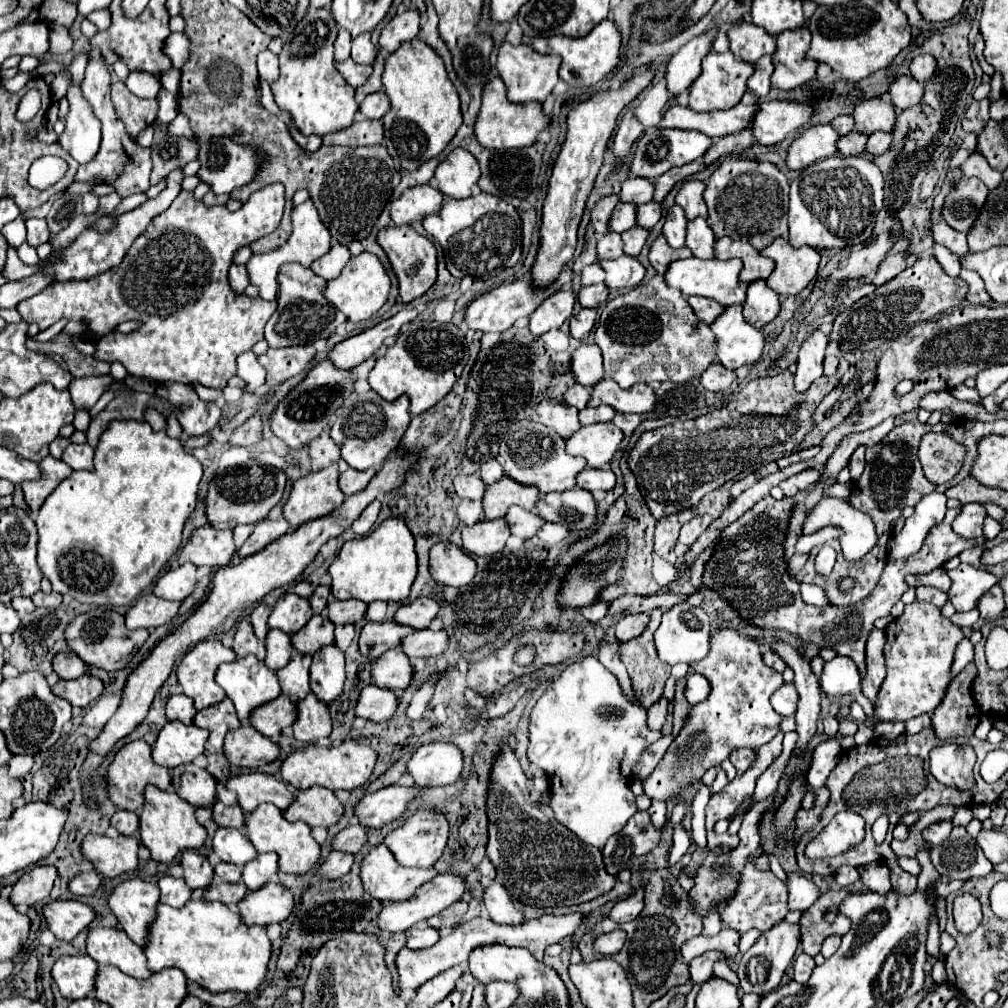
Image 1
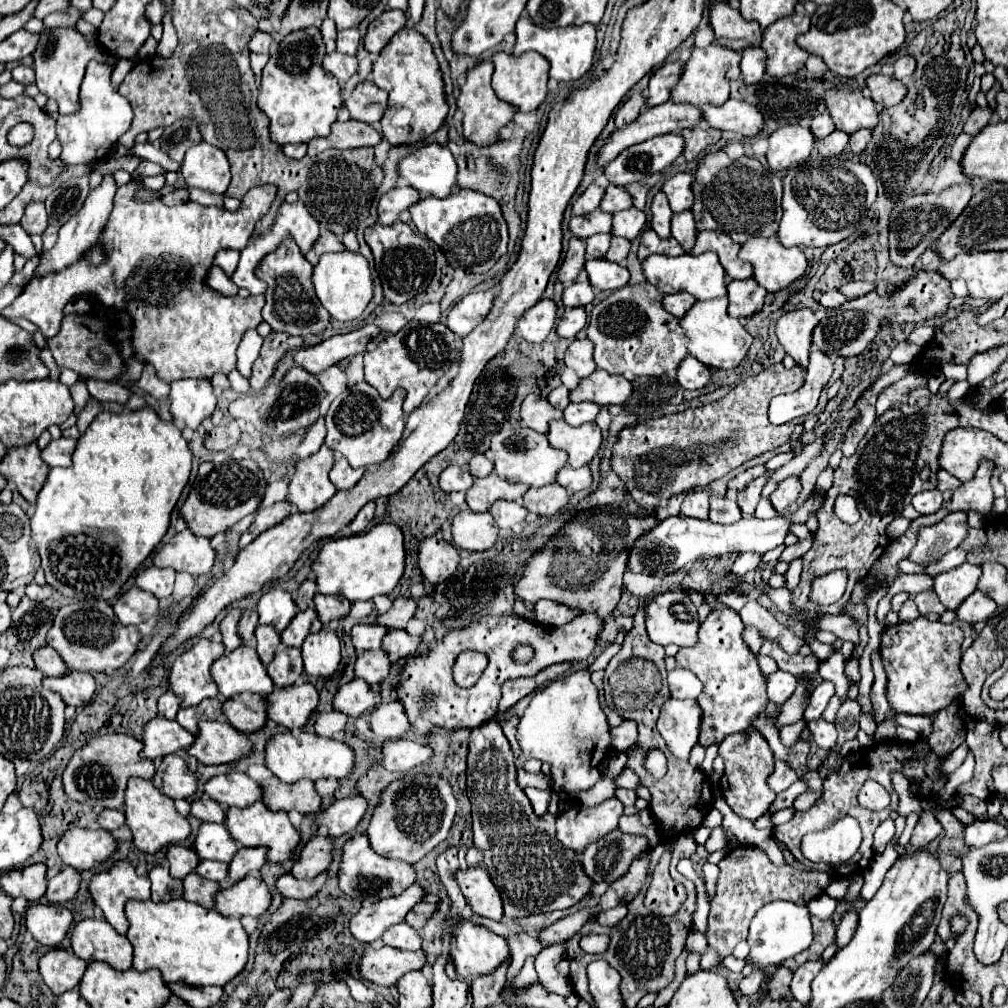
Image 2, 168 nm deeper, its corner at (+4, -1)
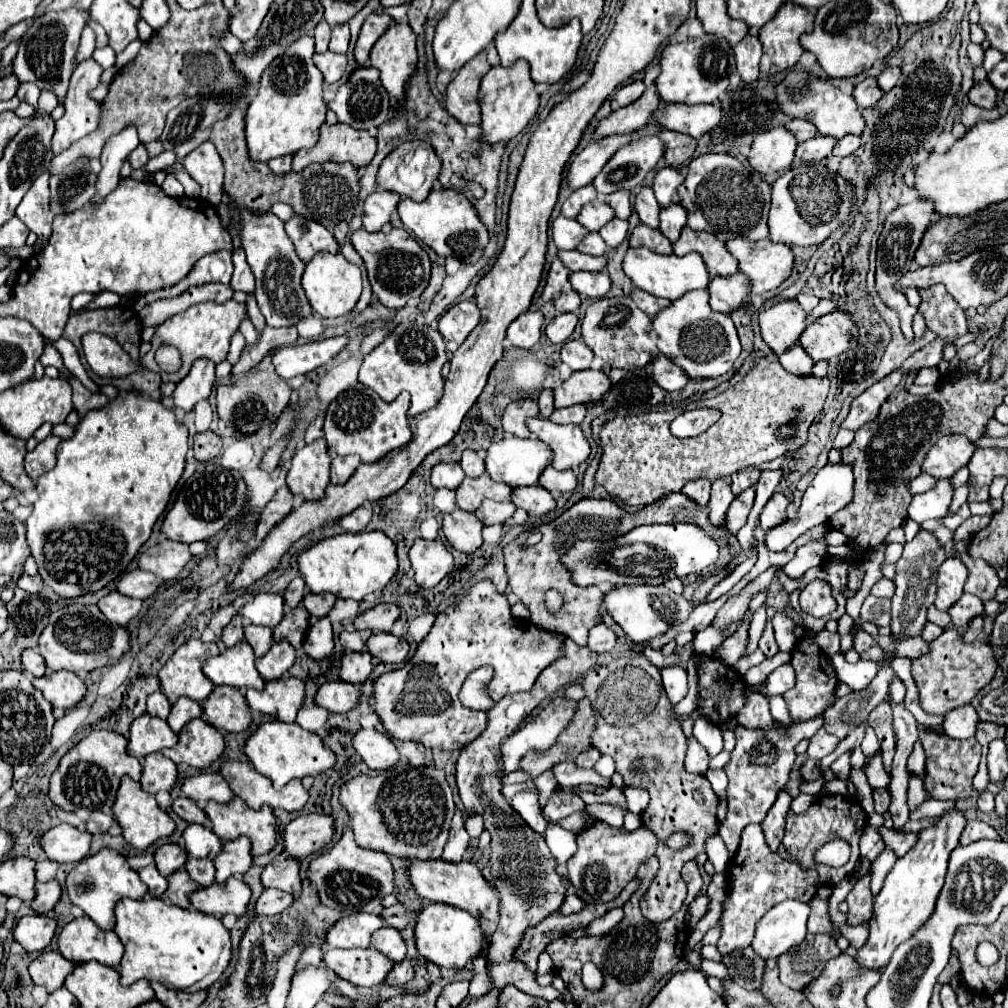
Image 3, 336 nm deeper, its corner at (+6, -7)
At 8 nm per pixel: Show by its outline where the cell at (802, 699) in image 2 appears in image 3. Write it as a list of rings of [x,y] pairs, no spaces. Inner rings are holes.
[[[808,632],[808,638],[800,640],[794,646],[790,664],[796,670],[796,686],[784,694],[784,700],[786,700],[788,708],[790,708],[790,716],[800,716],[800,720],[810,720],[810,718],[822,714],[828,708],[828,704],[832,702],[832,694],[834,694],[836,684],[838,684],[834,668],[828,662],[828,656],[816,644],[810,642],[812,636],[814,634]]]

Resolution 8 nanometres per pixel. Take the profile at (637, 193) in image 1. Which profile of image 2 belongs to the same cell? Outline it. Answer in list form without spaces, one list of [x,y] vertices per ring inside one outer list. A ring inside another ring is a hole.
[[[608,186],[606,188],[606,194],[604,194],[602,202],[600,202],[600,210],[602,212],[608,212],[608,214],[626,210],[630,206],[632,206],[630,194],[624,188],[618,188],[618,186]]]

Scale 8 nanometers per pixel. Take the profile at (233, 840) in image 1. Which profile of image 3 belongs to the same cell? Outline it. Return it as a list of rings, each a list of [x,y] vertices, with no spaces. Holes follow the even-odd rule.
[[[190,824],[184,830],[184,844],[186,844],[188,856],[192,856],[192,858],[214,860],[214,856],[218,856],[218,852],[222,852],[222,840],[218,840],[218,836],[214,836],[212,828],[202,826],[202,824]]]

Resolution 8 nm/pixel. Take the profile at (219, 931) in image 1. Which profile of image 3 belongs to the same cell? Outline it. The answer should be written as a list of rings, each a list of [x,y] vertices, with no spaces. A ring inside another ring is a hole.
[[[124,898],[116,904],[116,926],[114,932],[122,940],[126,952],[120,962],[120,974],[122,974],[122,984],[130,986],[140,978],[146,980],[158,980],[168,988],[174,990],[206,990],[210,988],[228,968],[232,960],[232,940],[230,932],[222,926],[220,918],[196,912],[196,910],[184,910],[174,904],[166,904],[160,898],[144,898],[144,900],[132,900]]]

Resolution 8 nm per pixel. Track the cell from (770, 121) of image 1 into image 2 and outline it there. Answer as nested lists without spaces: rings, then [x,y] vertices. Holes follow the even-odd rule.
[[[730,98],[722,106],[700,106],[702,120],[708,122],[716,130],[730,130],[740,132],[744,136],[754,136],[760,126],[764,126],[764,120],[760,118],[760,112],[754,106],[748,106],[748,102],[740,102]]]

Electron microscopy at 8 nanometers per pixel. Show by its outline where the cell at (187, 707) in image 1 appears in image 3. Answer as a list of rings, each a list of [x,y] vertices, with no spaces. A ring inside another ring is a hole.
[[[154,692],[150,698],[148,698],[148,714],[150,716],[158,716],[162,720],[166,720],[166,716],[170,714],[170,702],[168,698],[162,694],[162,692]]]

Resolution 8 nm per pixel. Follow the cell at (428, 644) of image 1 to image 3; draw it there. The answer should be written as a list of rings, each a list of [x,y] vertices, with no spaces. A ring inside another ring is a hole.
[[[374,632],[366,642],[366,648],[380,662],[404,662],[410,646],[406,638],[398,638],[388,632]]]

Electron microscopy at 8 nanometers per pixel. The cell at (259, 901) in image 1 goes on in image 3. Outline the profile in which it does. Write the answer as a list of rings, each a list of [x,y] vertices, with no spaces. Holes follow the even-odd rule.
[[[232,876],[226,884],[212,884],[208,888],[196,890],[190,896],[190,902],[198,912],[220,918],[224,914],[244,916],[248,910],[250,898],[252,898],[252,892],[248,884],[242,878]]]

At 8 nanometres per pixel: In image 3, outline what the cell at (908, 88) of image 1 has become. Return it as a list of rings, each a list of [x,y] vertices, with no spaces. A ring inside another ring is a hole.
[[[866,78],[854,88],[854,100],[856,100],[860,110],[876,106],[882,96],[884,96],[884,92],[878,88],[876,78]]]

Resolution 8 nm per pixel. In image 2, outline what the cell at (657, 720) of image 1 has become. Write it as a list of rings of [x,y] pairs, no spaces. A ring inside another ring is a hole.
[[[622,722],[610,730],[610,744],[616,750],[626,750],[636,740],[636,722]]]

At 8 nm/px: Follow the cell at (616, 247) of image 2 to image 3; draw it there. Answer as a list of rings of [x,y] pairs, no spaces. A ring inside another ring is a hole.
[[[570,250],[570,252],[558,252],[560,260],[574,272],[574,270],[606,270],[608,266],[608,256],[586,256],[578,250]]]

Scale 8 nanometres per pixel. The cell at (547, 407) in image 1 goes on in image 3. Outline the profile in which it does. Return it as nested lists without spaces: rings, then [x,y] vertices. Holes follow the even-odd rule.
[[[524,398],[524,400],[516,400],[512,404],[508,404],[506,412],[504,412],[504,432],[518,436],[518,438],[530,438],[530,430],[526,428],[526,420],[530,416],[538,416],[538,402],[532,398]]]

